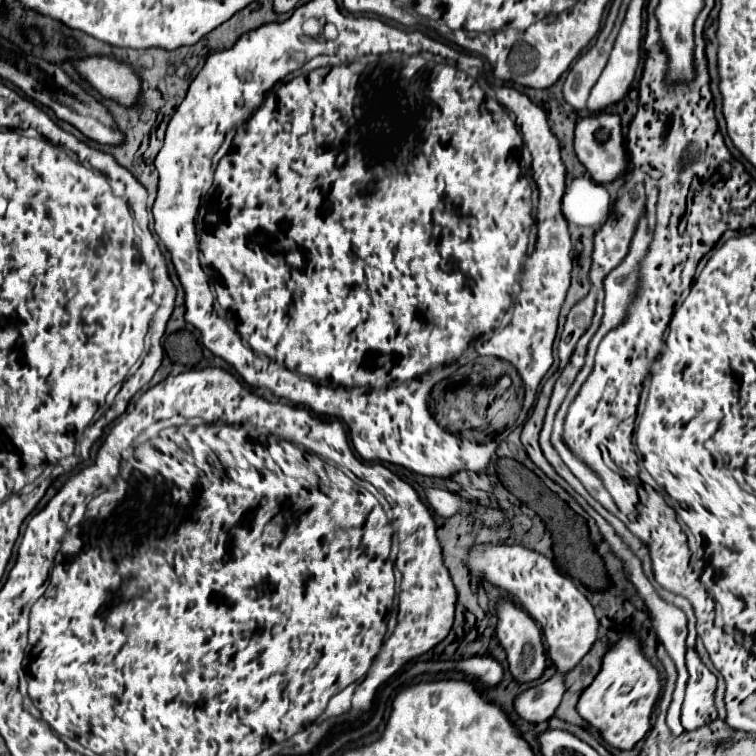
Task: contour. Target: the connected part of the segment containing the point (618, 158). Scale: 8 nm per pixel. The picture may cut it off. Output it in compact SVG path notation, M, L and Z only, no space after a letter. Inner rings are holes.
M596 113L590 117L584 117L578 121L576 125L576 137L574 137L574 149L576 155L580 159L580 163L586 167L586 171L590 173L592 181L598 185L604 183L612 183L614 179L618 179L620 175L624 175L628 171L628 153L626 153L626 145L624 145L624 137L622 137L622 127L620 127L620 117L614 113ZM596 129L608 129L610 131L610 141L608 143L598 143L594 139Z

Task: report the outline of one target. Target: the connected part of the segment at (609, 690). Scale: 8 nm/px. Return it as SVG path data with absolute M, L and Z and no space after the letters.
M624 635L604 655L594 681L582 691L576 711L592 725L600 737L614 749L630 751L650 731L650 715L660 695L662 683L658 669L642 653L636 635Z

